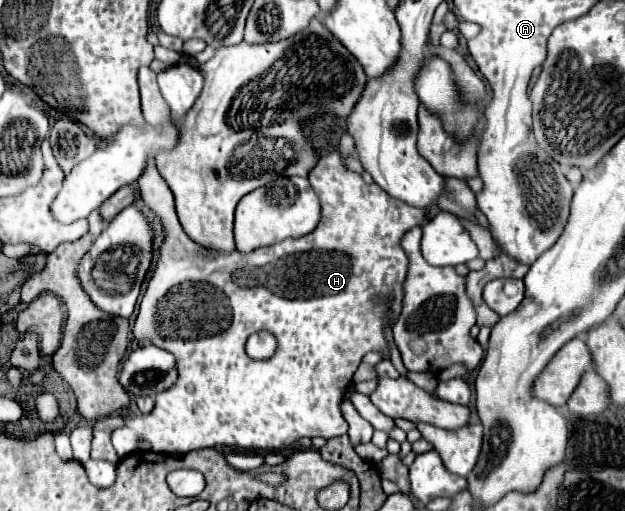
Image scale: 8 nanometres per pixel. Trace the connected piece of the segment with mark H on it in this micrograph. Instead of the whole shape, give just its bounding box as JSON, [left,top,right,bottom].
[111,151,425,459]

